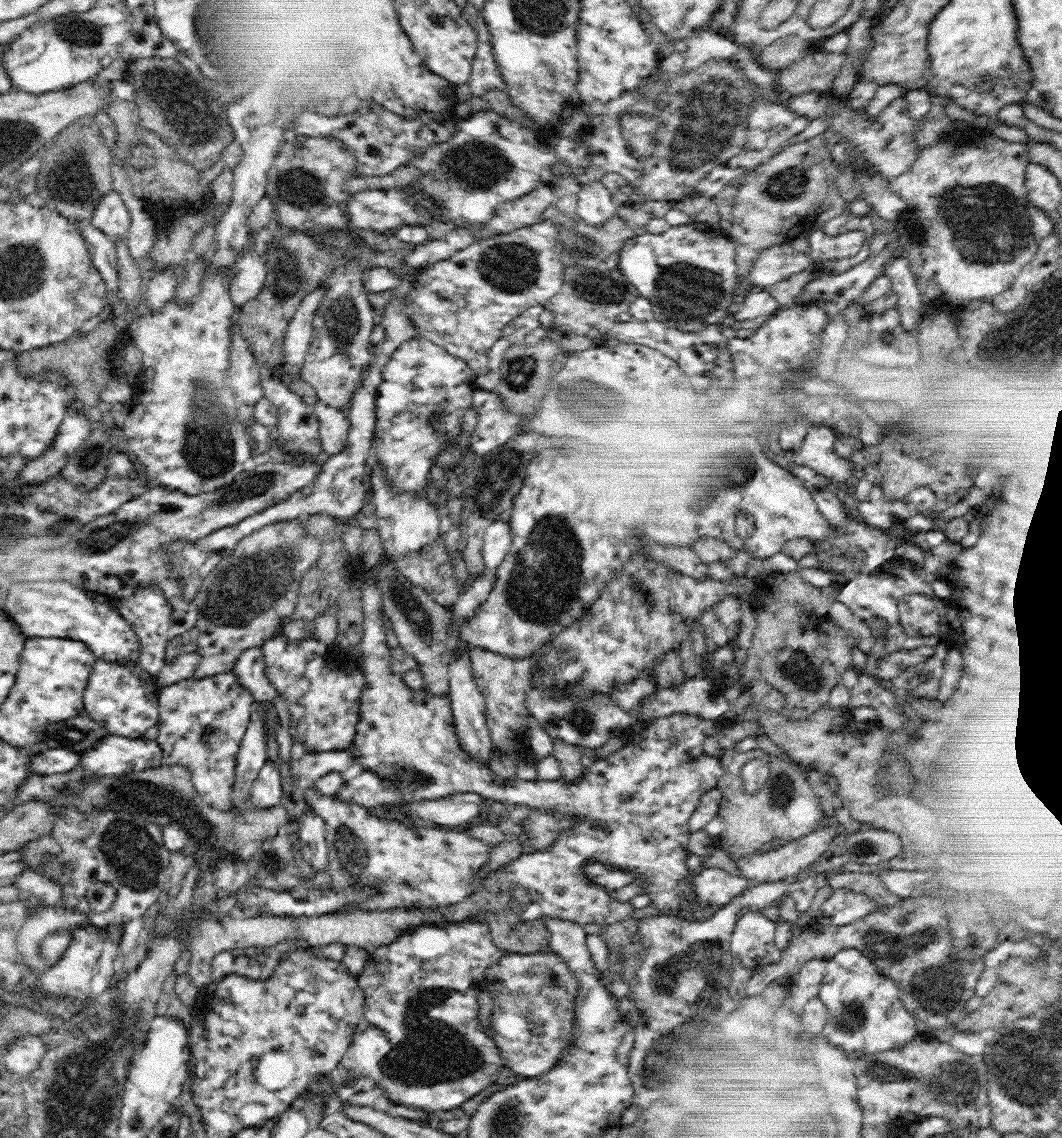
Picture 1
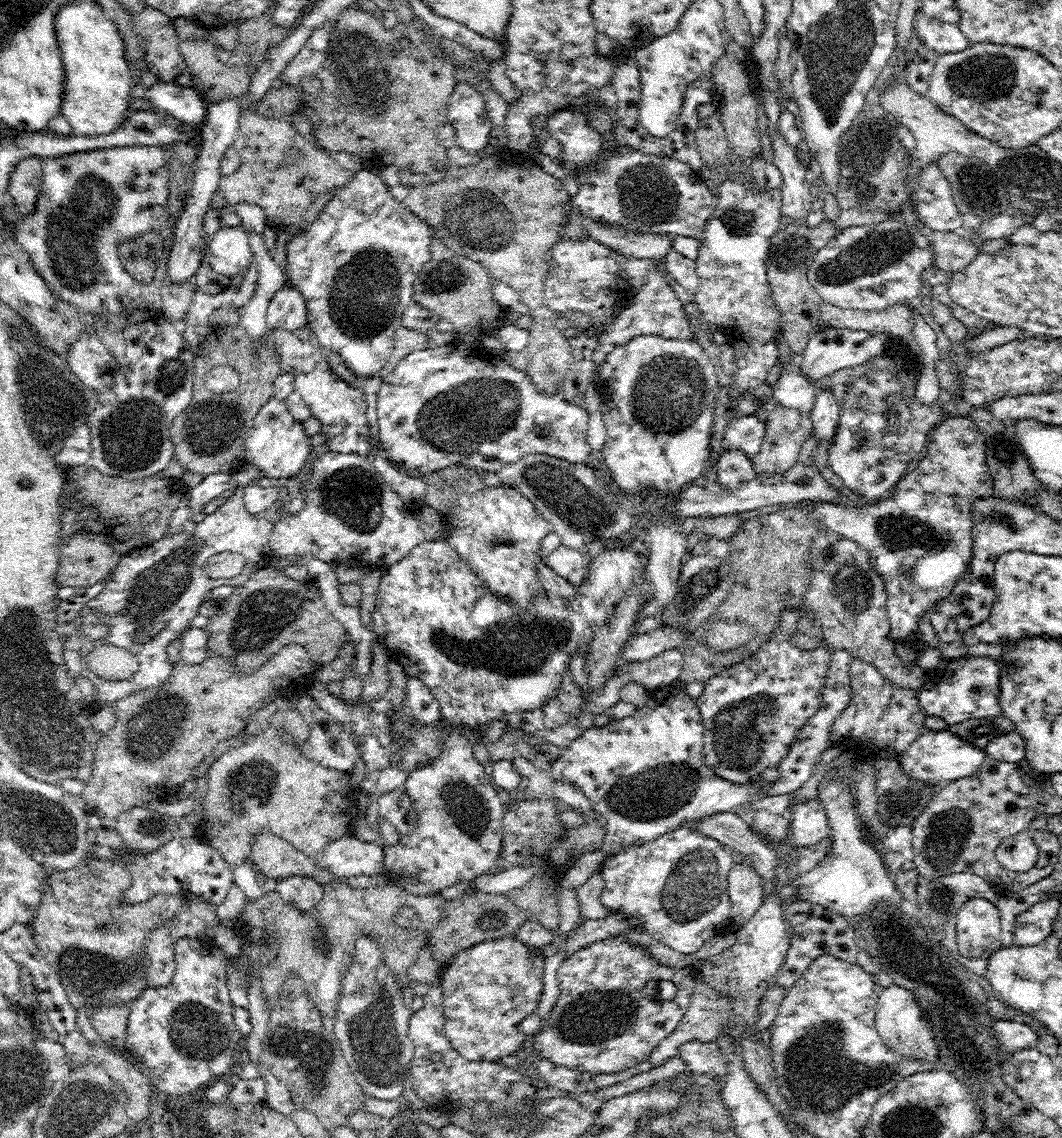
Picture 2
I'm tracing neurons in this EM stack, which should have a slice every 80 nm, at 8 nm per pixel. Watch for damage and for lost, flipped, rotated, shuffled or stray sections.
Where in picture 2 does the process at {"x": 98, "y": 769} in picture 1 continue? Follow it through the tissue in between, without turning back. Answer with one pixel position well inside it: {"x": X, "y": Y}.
{"x": 939, "y": 758}

